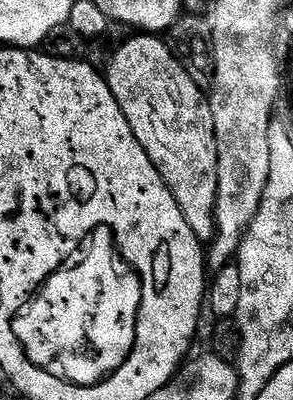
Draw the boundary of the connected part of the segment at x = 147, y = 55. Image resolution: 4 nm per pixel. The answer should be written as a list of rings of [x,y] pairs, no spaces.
[[[133,35],[126,45],[118,44],[113,58],[109,61],[107,80],[123,115],[127,115],[127,123],[131,123],[131,131],[135,131],[135,139],[139,139],[151,163],[155,163],[163,183],[167,183],[171,195],[175,195],[175,203],[179,203],[179,211],[183,211],[187,227],[195,231],[201,242],[212,242],[217,234],[219,151],[215,119],[211,115],[208,96],[193,82],[191,75],[187,75],[187,71],[177,62],[177,57],[168,44],[157,35]]]

